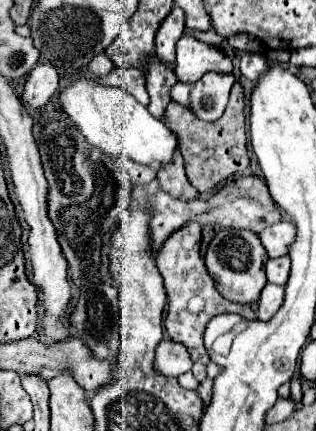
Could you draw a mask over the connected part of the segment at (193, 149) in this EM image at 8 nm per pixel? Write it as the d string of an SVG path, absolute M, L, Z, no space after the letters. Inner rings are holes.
M234 83L228 107L224 115L214 121L206 123L196 119L188 107L182 107L180 103L168 103L166 113L164 113L164 123L168 125L170 131L176 133L180 141L180 153L184 157L186 165L186 175L188 181L200 191L208 193L228 177L244 171L250 165L248 159L248 149L246 149L246 129L244 129L244 99L242 99L242 85Z

